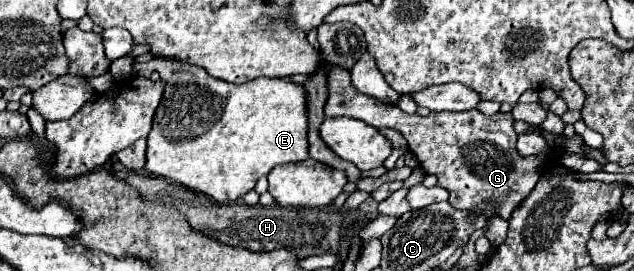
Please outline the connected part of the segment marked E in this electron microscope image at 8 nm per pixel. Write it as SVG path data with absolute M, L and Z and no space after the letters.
M152 59L148 63L134 63L134 71L144 71L144 67L154 67L166 81L158 113L154 115L154 125L148 135L148 161L146 169L156 177L166 177L188 189L210 195L218 203L232 203L254 189L262 175L268 175L276 165L296 163L308 159L308 117L306 117L306 89L290 79L258 77L250 83L236 85L210 77L204 69Z

